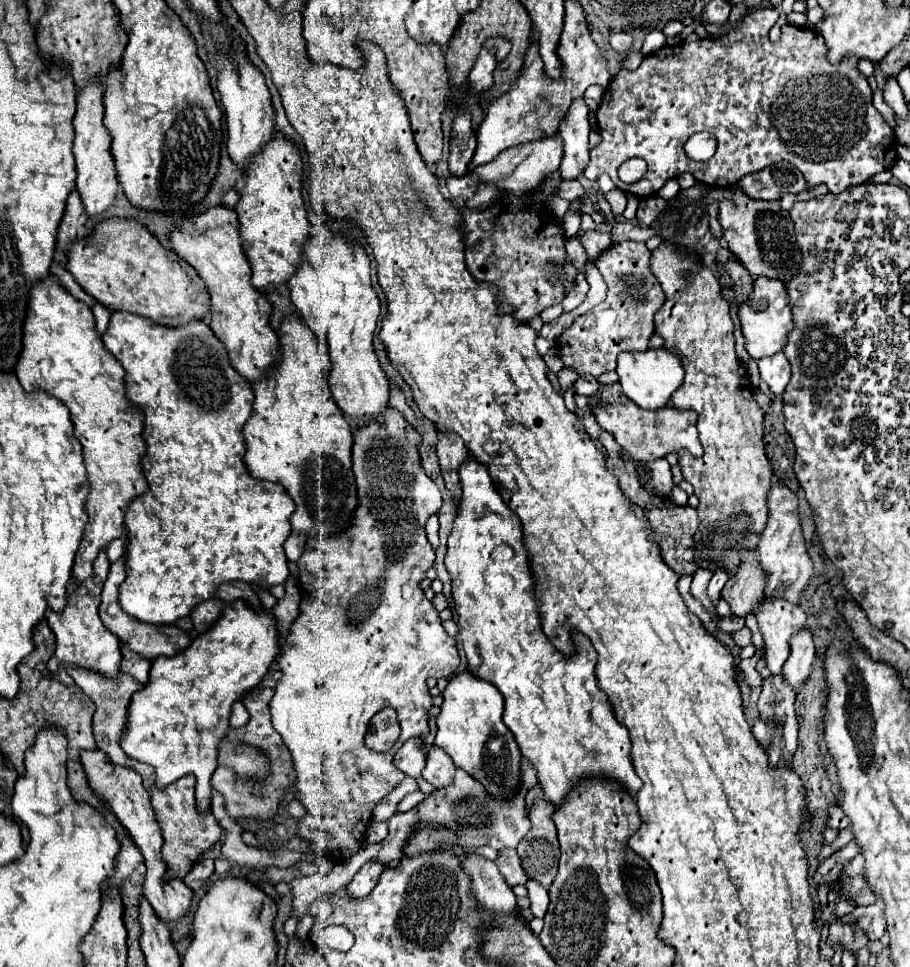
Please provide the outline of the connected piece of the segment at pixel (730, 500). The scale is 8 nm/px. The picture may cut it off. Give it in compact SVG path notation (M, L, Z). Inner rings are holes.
M661 243L651 257L651 271L657 275L667 299L665 305L655 315L655 333L665 339L665 349L675 351L685 369L683 385L673 393L671 403L679 411L697 411L699 415L699 439L703 443L705 455L701 459L694 457L688 450L678 452L678 463L683 477L695 487L695 495L699 497L699 519L701 527L695 533L695 563L697 567L711 567L713 571L725 569L731 577L737 573L741 555L757 551L757 543L761 531L765 529L769 507L767 495L771 491L773 473L769 469L769 461L765 457L763 447L763 411L753 399L753 391L749 389L749 377L745 367L739 363L735 355L735 339L733 339L733 319L729 315L729 305L721 297L721 285L715 279L713 271L699 265L697 253L689 249L689 253L681 253L673 243ZM691 273L687 281L685 275Z

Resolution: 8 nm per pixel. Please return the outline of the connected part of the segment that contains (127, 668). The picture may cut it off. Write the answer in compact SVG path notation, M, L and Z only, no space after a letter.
M121 647L123 651L123 661L121 661L121 673L131 675L135 681L139 681L141 685L145 685L149 681L149 669L151 669L151 661L143 659L139 655L135 655L129 647Z

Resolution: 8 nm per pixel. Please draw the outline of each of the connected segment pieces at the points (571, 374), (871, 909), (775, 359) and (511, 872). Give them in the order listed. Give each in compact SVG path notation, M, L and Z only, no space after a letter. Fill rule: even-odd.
M562 368L557 376L561 384L561 392L565 392L572 387L574 382L578 379L577 372L571 368Z
M875 901L867 907L855 907L855 911L841 917L841 923L857 923L857 927L867 935L869 941L879 941L885 933L883 903Z
M777 353L771 357L759 359L759 371L761 371L761 379L769 385L773 395L777 395L777 397L783 395L789 379L791 379L791 367L789 367L789 361L785 359L785 355Z
M511 847L503 849L503 851L499 853L499 857L495 859L495 863L497 863L501 875L505 877L505 881L507 881L509 885L515 887L515 885L527 883L527 875L525 875L525 871L523 871L523 867L521 867L521 861L519 861L519 855L517 855L515 849L511 849Z

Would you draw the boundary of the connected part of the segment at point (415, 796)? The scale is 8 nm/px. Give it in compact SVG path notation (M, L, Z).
M420 790L414 791L403 798L397 810L398 812L407 812L422 802L426 797L427 794L424 794Z

